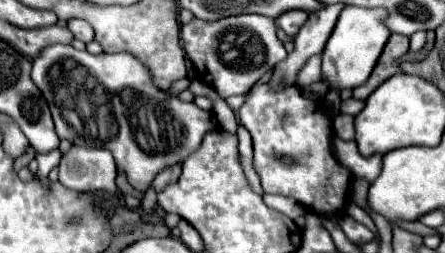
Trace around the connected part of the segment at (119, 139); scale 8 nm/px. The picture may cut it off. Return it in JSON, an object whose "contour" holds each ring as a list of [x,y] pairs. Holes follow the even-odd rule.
{"contour":[[[51,45],[51,47],[43,49],[39,57],[35,57],[31,77],[33,77],[33,83],[39,87],[39,91],[43,93],[45,101],[49,103],[49,109],[51,109],[51,115],[53,115],[53,121],[55,121],[55,131],[57,131],[59,139],[67,139],[71,145],[81,145],[81,147],[91,147],[93,145],[93,147],[109,149],[115,157],[117,171],[125,173],[129,185],[133,185],[139,191],[147,191],[151,181],[165,167],[173,167],[177,163],[183,163],[191,153],[195,153],[201,147],[201,141],[209,131],[219,129],[219,123],[217,123],[213,113],[207,113],[207,111],[199,109],[195,103],[185,103],[179,97],[165,95],[165,91],[161,91],[153,83],[151,71],[129,51],[121,51],[121,53],[113,53],[113,55],[109,55],[109,53],[91,55],[87,51],[77,51],[71,45]],[[67,59],[73,59],[75,63],[83,65],[89,71],[89,75],[95,77],[101,87],[105,87],[105,91],[109,95],[109,103],[111,103],[115,119],[117,119],[117,129],[119,129],[117,137],[113,137],[111,141],[107,141],[107,143],[99,143],[99,141],[93,143],[91,141],[89,143],[87,139],[79,137],[75,133],[75,129],[63,121],[61,111],[55,103],[55,97],[47,95],[47,71],[53,65],[57,65],[61,61],[67,61]],[[157,115],[159,115],[159,119],[163,117],[163,121],[165,121],[165,117],[169,117],[169,119],[173,117],[181,125],[181,131],[173,133],[173,131],[165,131],[165,127],[151,129],[151,117],[157,119]]]}

